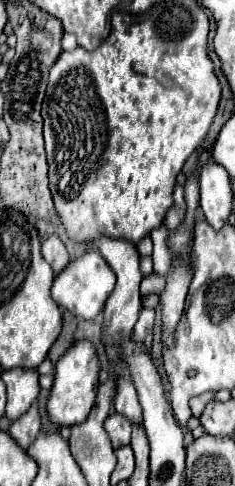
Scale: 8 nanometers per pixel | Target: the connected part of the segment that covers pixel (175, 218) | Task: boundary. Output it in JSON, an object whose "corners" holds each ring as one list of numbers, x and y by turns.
{"corners":[[176,185,174,189,174,207,168,211,166,219,164,219,164,225,170,229,170,231,176,231,180,227,180,223,184,221,184,215,186,215,186,199,184,199,184,187,182,185]]}

